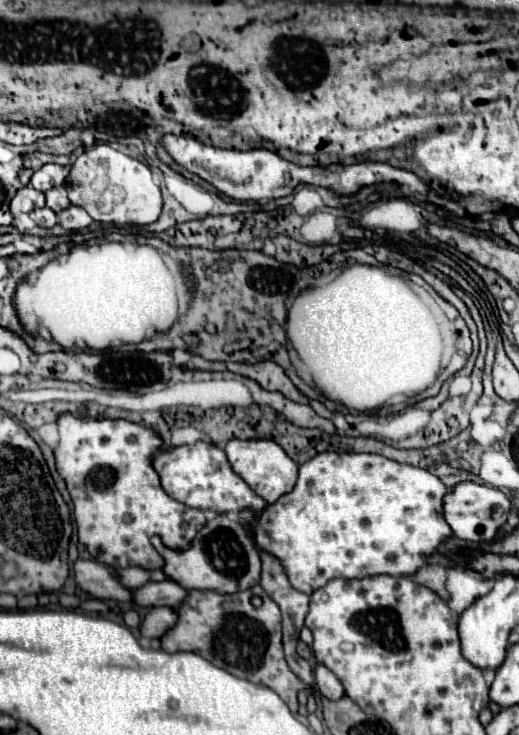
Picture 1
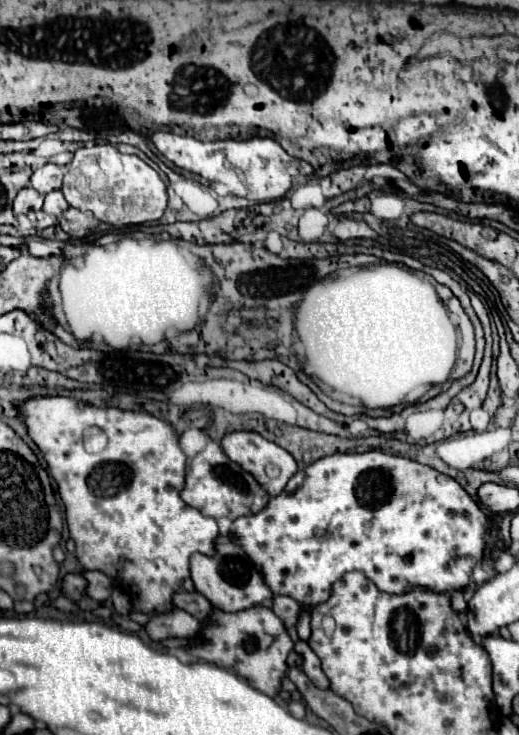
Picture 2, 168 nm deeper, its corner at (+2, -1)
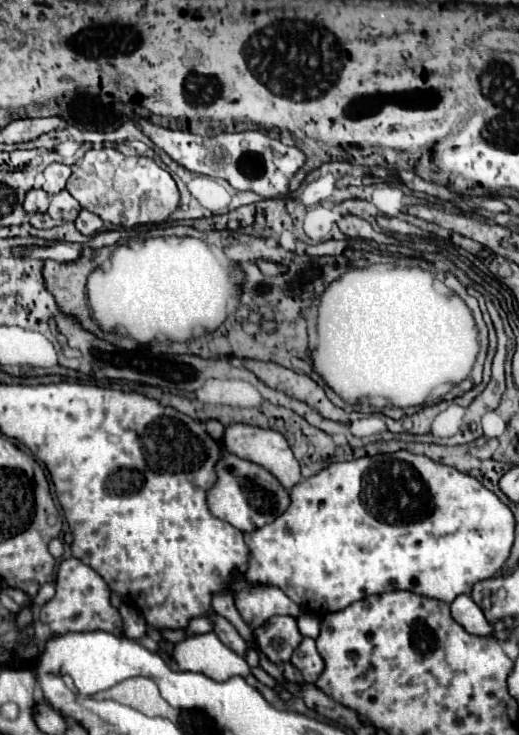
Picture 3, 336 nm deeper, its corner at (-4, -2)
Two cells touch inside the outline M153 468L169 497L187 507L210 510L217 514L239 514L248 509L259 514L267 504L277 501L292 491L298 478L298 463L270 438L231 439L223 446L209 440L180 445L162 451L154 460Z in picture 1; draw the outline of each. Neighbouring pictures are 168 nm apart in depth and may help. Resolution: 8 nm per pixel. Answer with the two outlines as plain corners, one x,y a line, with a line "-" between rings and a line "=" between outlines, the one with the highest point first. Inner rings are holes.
270,438
231,439
222,446
229,464
237,475
268,504
292,491
298,478
298,463
289,458
285,450
=
209,440
162,451
154,460
153,468
157,471
167,495
187,507
201,511
210,510
217,514
233,514
231,511
239,514
240,511
248,509
256,515
268,504
233,471
224,448

